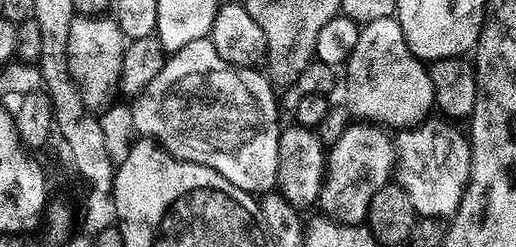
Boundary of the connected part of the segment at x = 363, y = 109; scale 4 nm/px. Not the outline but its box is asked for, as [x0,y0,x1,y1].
[343,16,435,130]

